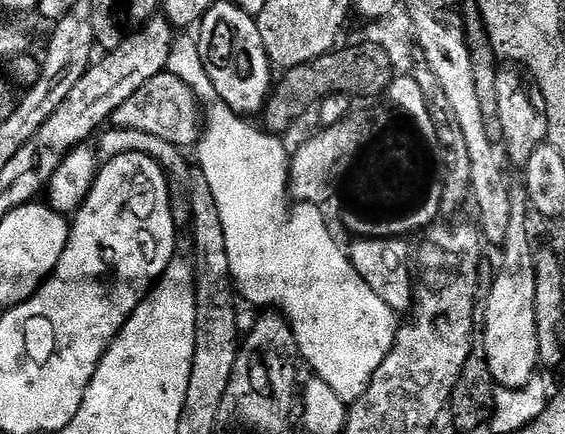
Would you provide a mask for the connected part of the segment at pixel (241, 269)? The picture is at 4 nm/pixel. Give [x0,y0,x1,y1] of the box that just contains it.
[166,34,400,402]

